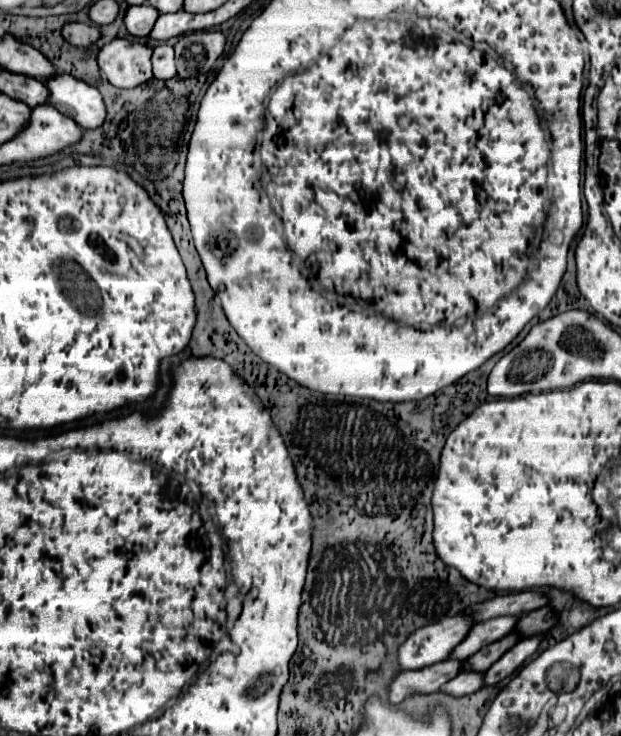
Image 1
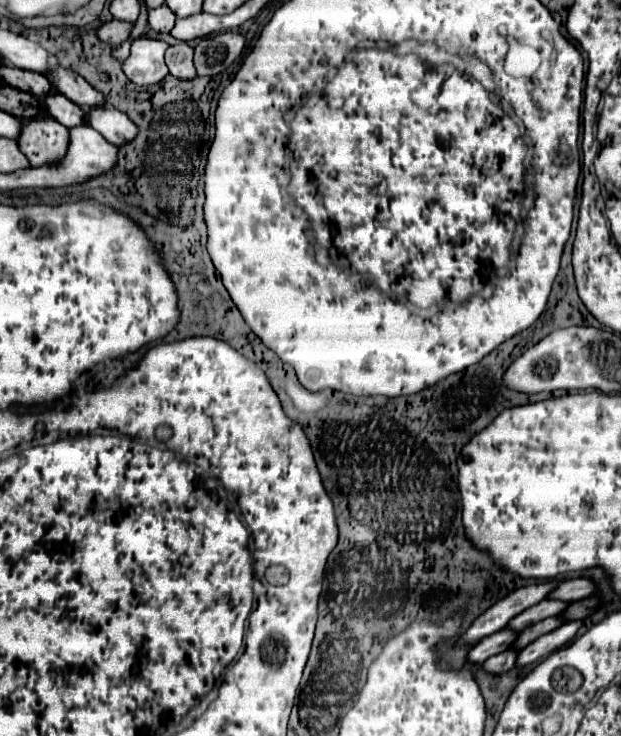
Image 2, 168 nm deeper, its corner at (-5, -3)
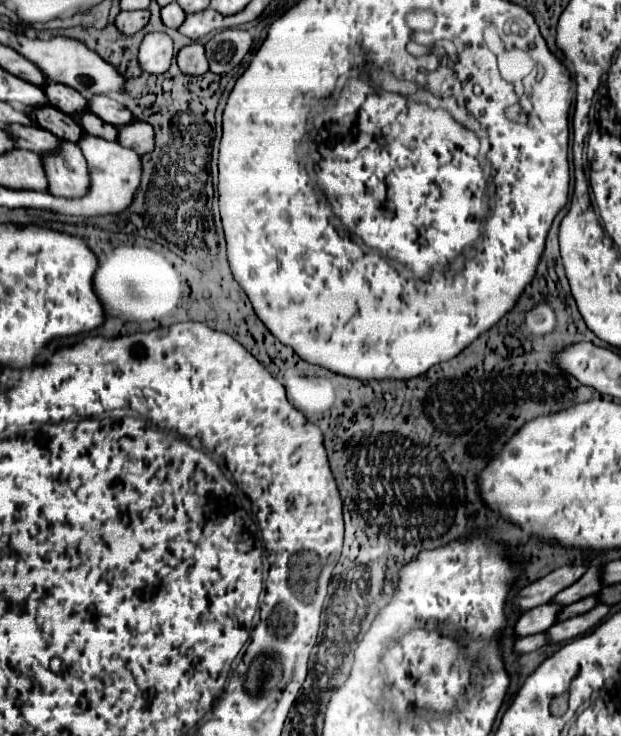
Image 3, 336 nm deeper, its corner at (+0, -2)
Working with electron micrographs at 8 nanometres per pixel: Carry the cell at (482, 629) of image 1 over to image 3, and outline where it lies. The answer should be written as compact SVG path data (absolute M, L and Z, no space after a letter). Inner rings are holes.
M588 568L586 574L584 574L578 582L574 582L572 586L564 588L562 592L558 592L558 594L550 600L550 604L568 606L568 604L578 602L578 600L582 600L582 598L586 598L586 596L598 594L600 588L602 588L602 582L598 580L598 568Z

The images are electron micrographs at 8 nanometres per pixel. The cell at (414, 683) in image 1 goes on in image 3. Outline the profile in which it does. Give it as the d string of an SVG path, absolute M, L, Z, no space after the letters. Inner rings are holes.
M542 604L534 610L528 610L524 612L516 624L514 624L514 634L518 638L524 638L524 636L532 636L532 634L540 634L544 632L546 628L550 628L556 620L556 612L560 612L558 606L552 606L552 604Z

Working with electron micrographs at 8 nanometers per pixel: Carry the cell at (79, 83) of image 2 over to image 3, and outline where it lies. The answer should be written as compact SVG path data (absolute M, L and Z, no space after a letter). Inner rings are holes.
M92 96L88 100L88 108L90 108L90 112L94 112L98 118L102 118L104 122L108 122L112 126L126 124L128 120L134 118L120 102L116 102L114 98L108 98L108 96Z

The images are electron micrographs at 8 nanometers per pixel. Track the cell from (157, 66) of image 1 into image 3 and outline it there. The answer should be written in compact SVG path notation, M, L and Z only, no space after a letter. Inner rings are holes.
M190 44L190 46L180 48L180 52L176 54L176 62L178 62L180 72L190 74L190 76L200 76L200 74L208 72L204 46L200 46L200 44Z

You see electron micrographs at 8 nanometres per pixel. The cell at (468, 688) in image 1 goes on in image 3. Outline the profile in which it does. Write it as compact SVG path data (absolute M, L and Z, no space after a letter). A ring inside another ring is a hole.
M534 634L534 636L526 636L526 638L520 638L520 640L516 640L516 644L514 644L514 652L516 654L528 654L528 652L532 652L532 650L538 650L540 646L544 646L546 644L546 638L544 638L544 634Z

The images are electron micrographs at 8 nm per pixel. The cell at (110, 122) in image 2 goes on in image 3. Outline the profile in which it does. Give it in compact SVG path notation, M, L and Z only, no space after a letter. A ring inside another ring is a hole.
M132 120L128 124L122 124L116 128L118 130L118 144L122 144L124 148L136 150L138 154L146 154L154 148L154 130L150 124L142 122L142 120Z

